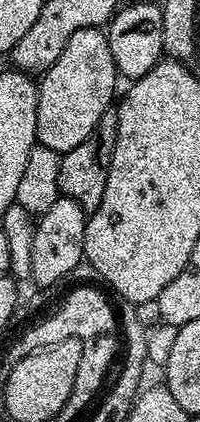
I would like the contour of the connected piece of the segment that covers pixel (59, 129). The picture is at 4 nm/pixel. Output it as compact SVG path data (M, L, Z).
M98 27L76 30L64 46L60 59L56 59L38 81L37 144L52 147L59 155L72 151L72 147L80 147L80 143L94 133L100 115L111 108L118 81L120 74L112 59L106 33Z

